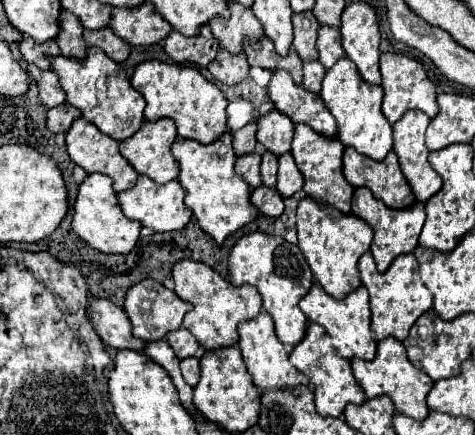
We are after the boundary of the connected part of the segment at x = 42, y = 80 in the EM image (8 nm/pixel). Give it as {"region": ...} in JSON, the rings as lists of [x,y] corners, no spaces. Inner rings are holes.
{"region":[[[29,64],[29,74],[37,80],[37,86],[39,86],[39,98],[41,102],[47,106],[47,108],[53,108],[53,106],[59,106],[65,102],[65,92],[61,90],[61,84],[59,84],[59,78],[57,74],[53,74],[51,70],[43,72],[39,70],[35,64]]]}

